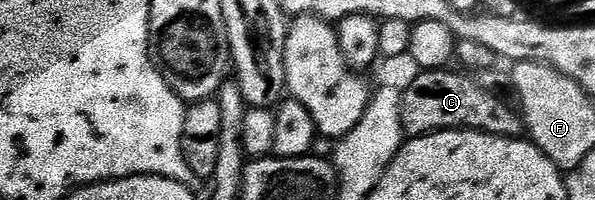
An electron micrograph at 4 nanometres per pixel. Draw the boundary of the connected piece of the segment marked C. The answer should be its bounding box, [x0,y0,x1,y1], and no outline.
[400,70,518,137]

